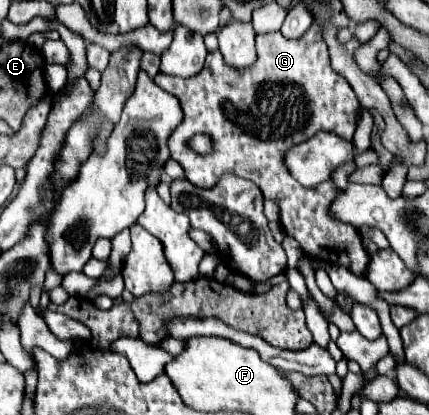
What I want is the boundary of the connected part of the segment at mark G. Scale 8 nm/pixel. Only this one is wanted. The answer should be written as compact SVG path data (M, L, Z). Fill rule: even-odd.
M316 21L300 39L286 39L282 33L256 35L256 47L258 47L258 59L250 69L230 69L222 61L222 53L212 51L206 57L204 69L194 77L184 79L184 77L166 75L166 73L158 73L154 77L156 85L160 85L164 91L178 97L184 111L182 125L168 139L170 153L184 167L186 179L198 187L214 187L220 181L220 177L226 173L234 173L242 179L254 181L264 193L264 199L272 199L280 207L280 221L284 231L300 243L302 251L308 257L342 265L350 269L354 275L366 277L366 265L370 263L370 255L366 253L362 245L360 231L342 221L334 221L328 211L334 197L338 197L340 189L332 181L324 181L322 185L316 185L316 187L298 185L298 181L294 181L294 177L290 177L290 171L286 169L286 153L290 151L292 145L306 141L306 127L308 127L308 133L334 131L340 137L352 140L356 123L358 123L358 113L360 113L358 97L352 91L350 83L340 73L334 73L334 69L330 67L328 45L326 41L322 41L322 27L318 27ZM196 133L206 133L212 137L214 151L210 155L200 155L188 145L188 141Z

